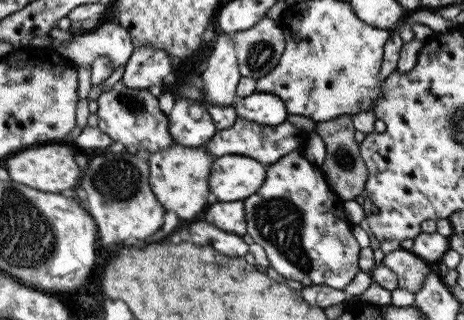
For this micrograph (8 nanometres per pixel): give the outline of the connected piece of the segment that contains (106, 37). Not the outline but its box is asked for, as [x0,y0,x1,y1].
[56,21,134,68]

